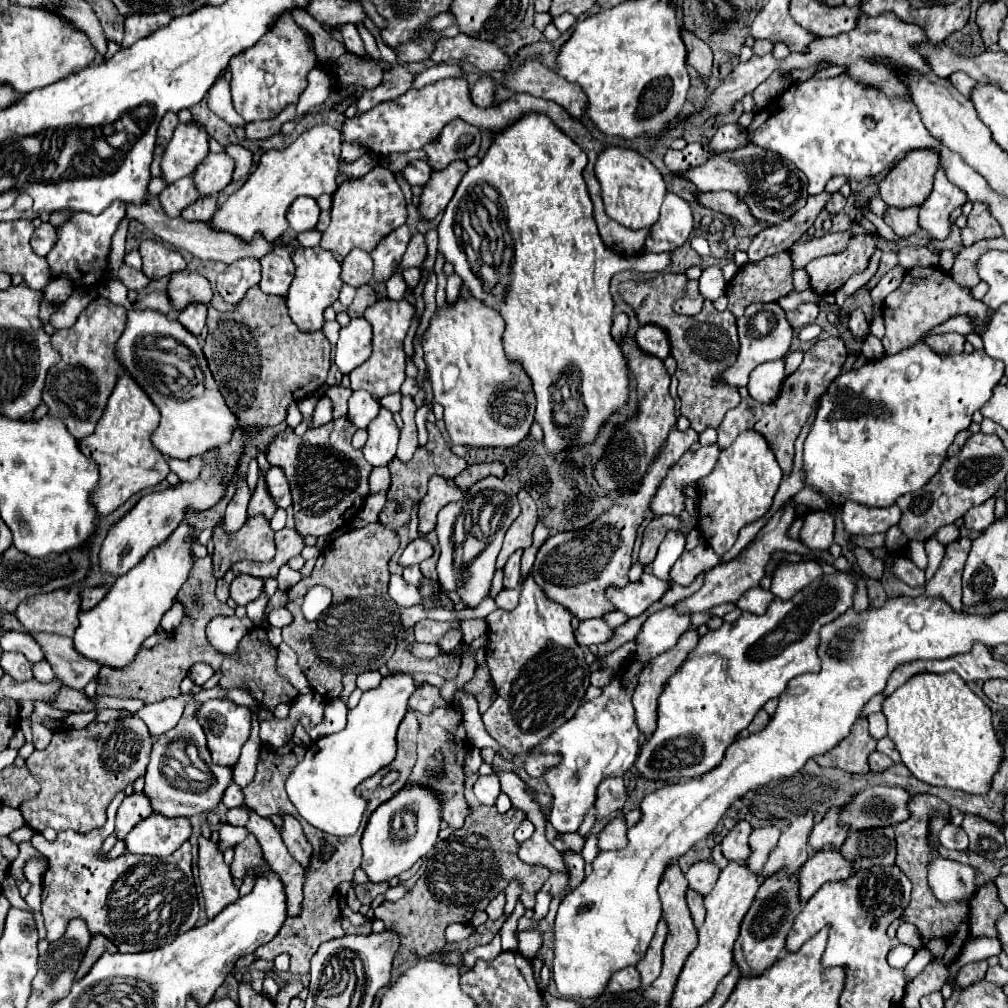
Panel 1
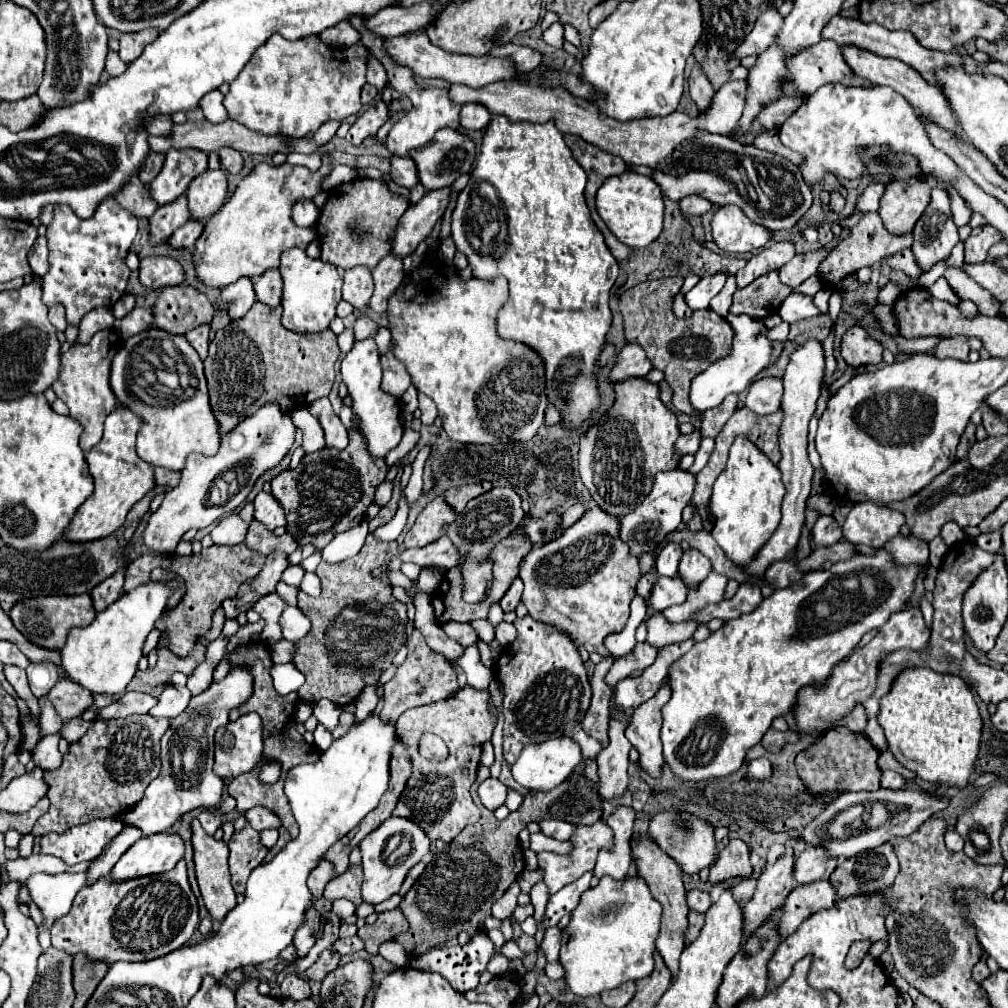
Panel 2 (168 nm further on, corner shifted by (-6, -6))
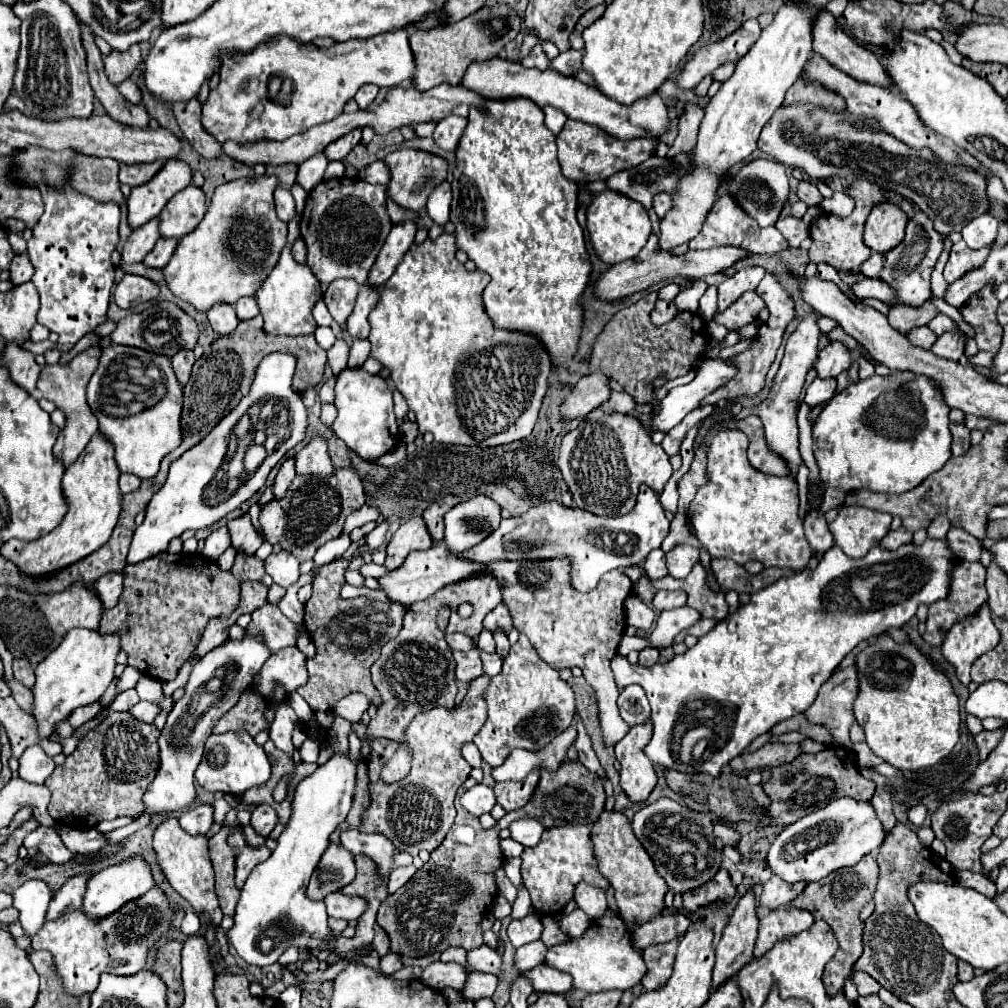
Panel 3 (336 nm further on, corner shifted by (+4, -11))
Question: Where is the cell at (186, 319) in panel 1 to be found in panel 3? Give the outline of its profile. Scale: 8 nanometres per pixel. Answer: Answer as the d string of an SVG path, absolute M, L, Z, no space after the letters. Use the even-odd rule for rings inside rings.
M181 349L173 355L173 367L175 367L175 373L179 375L179 383L187 383L189 377L191 377L191 367L195 363L195 355L193 351L187 351L187 349Z

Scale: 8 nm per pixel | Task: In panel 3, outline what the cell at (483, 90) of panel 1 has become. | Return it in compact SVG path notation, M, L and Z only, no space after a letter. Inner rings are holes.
M449 115L449 117L445 117L445 119L441 119L441 121L437 123L437 129L435 129L433 139L435 139L443 149L457 149L459 139L461 139L465 127L467 127L467 119L465 119L465 117Z

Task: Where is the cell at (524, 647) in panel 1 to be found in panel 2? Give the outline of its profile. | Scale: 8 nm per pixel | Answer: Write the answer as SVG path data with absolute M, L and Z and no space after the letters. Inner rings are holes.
M525 616L515 620L519 632L517 640L503 648L501 658L495 664L497 680L505 688L503 700L503 758L515 762L517 754L527 744L539 744L551 738L571 736L581 726L581 720L591 702L591 686L587 680L585 664L575 650L575 644L551 630L547 624Z

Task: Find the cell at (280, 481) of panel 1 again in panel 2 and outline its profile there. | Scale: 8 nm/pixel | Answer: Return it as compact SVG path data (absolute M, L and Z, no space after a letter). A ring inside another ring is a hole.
M259 492L255 498L255 518L261 522L269 532L273 532L277 526L285 526L285 512L281 510L279 502L265 492Z

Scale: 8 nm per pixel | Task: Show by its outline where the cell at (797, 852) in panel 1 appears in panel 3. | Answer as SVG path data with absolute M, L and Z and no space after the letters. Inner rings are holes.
M749 889L739 899L717 945L713 987L719 987L723 981L727 981L727 977L737 975L737 971L753 959L757 933L759 933L757 895L755 889Z

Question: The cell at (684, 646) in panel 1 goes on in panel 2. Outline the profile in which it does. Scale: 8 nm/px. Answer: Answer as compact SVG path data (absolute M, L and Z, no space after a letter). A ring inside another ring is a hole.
M663 684L661 690L651 700L647 700L645 704L633 710L631 724L625 730L625 736L639 752L639 766L651 778L661 778L663 774L661 768L665 760L663 760L659 730L661 730L661 708L665 706L667 698L671 698L671 690L667 684Z

